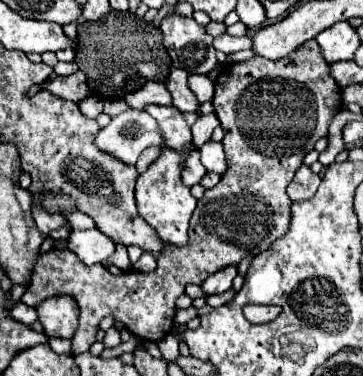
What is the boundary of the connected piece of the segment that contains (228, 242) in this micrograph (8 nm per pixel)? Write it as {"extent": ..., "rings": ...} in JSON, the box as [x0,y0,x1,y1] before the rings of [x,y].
{"extent":[21,40,341,356],"rings":[[[309,40],[309,42],[305,42],[303,46],[299,46],[295,52],[291,52],[289,56],[285,56],[285,58],[281,58],[281,60],[267,60],[267,58],[263,58],[263,56],[253,56],[253,58],[249,58],[249,60],[245,60],[245,62],[227,64],[227,66],[221,70],[221,74],[217,76],[217,80],[215,80],[213,106],[215,106],[215,114],[217,114],[217,118],[219,118],[219,122],[221,122],[221,128],[223,128],[223,132],[225,132],[223,142],[225,142],[225,152],[227,152],[227,158],[229,158],[229,168],[227,168],[227,172],[221,176],[221,182],[219,182],[217,186],[205,190],[203,198],[199,200],[199,204],[197,204],[197,208],[195,208],[195,212],[193,212],[193,216],[191,216],[191,232],[189,232],[189,244],[187,244],[187,246],[183,246],[183,248],[179,248],[179,246],[165,246],[165,250],[163,250],[163,254],[161,254],[161,258],[159,258],[157,268],[152,272],[147,272],[147,274],[137,270],[125,270],[125,272],[113,276],[103,264],[85,266],[71,250],[51,250],[51,252],[45,252],[45,254],[39,256],[39,260],[37,260],[37,264],[35,264],[35,268],[33,268],[31,284],[27,286],[27,290],[25,290],[25,294],[23,294],[23,298],[21,298],[21,302],[25,302],[27,306],[37,306],[41,300],[45,300],[45,298],[49,298],[49,296],[57,296],[57,294],[69,294],[69,296],[75,298],[75,302],[77,302],[79,308],[81,308],[81,322],[79,322],[77,332],[75,332],[75,336],[73,336],[73,340],[71,340],[71,342],[73,342],[73,350],[71,350],[73,356],[79,356],[79,354],[83,354],[83,352],[89,350],[89,346],[95,342],[95,334],[97,334],[97,330],[99,330],[97,326],[99,326],[99,322],[101,322],[105,316],[113,316],[113,318],[115,318],[117,322],[121,322],[133,336],[137,336],[137,338],[141,338],[141,340],[151,340],[151,342],[163,340],[163,338],[169,334],[169,330],[173,328],[173,316],[175,316],[177,311],[175,307],[176,300],[185,292],[185,286],[187,286],[187,284],[201,284],[207,276],[211,276],[211,274],[223,270],[225,266],[239,264],[243,258],[253,258],[253,256],[265,252],[277,238],[285,236],[287,230],[289,230],[289,224],[291,224],[291,204],[293,204],[291,198],[289,198],[289,194],[287,194],[287,186],[289,186],[289,182],[293,180],[293,176],[295,176],[295,172],[299,170],[299,166],[303,164],[305,154],[313,150],[313,144],[315,144],[319,138],[327,136],[329,122],[331,122],[331,118],[333,118],[333,116],[339,112],[339,108],[341,108],[341,88],[339,88],[337,82],[331,78],[331,74],[329,74],[329,64],[323,60],[321,50],[319,50],[319,44],[317,44],[315,40]]]}

